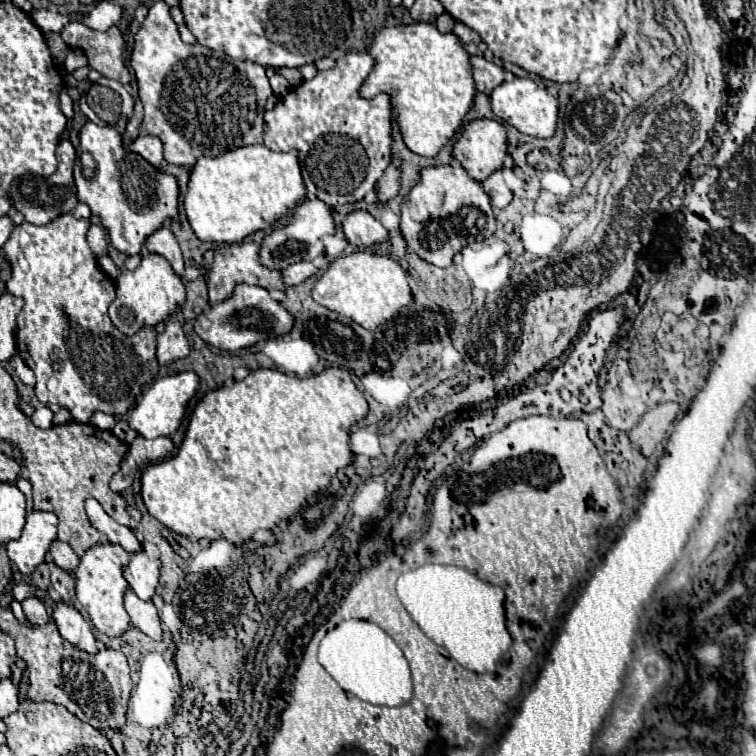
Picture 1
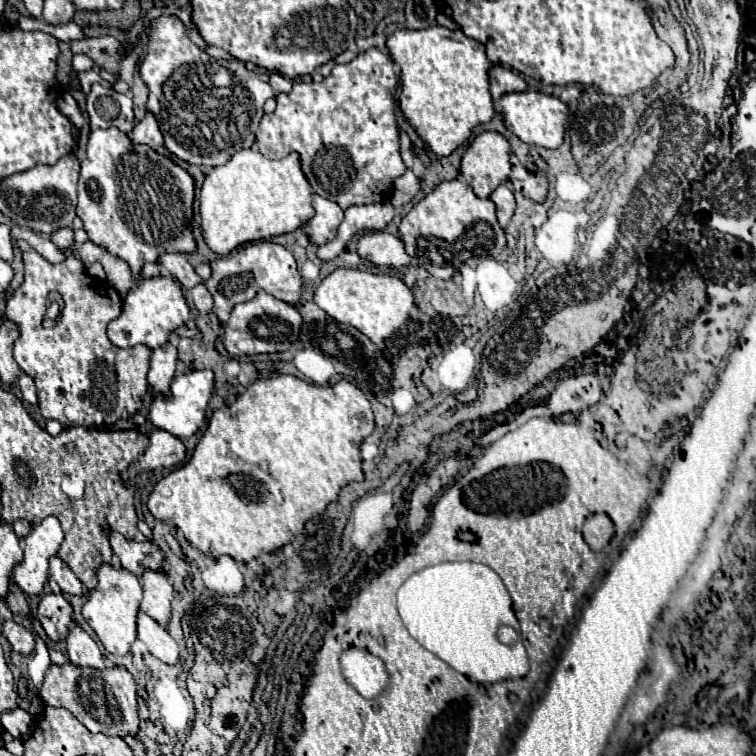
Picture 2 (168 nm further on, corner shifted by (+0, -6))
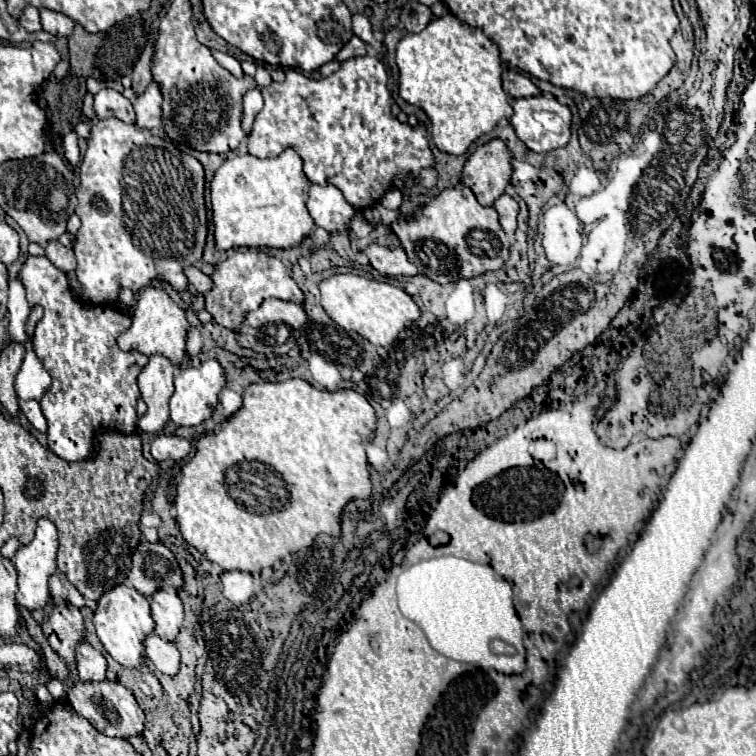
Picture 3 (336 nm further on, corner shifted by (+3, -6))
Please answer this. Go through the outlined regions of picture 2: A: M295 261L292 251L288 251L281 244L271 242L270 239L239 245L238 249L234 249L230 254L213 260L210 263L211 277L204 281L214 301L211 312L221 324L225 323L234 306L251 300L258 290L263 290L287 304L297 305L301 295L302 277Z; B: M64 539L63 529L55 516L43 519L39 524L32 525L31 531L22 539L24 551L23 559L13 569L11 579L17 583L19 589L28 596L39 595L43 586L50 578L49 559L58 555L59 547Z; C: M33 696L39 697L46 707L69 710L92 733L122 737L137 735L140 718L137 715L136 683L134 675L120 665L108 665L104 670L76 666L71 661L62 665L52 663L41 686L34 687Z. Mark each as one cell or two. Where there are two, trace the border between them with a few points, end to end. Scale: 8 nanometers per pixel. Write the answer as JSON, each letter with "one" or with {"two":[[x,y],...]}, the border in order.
{"A":"one","B":"one","C":"one"}

